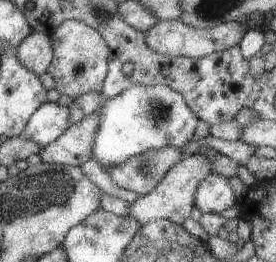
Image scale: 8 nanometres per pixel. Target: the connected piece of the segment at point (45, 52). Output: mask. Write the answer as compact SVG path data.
M31 32L18 47L19 61L39 76L46 73L54 60L54 45L47 33Z

